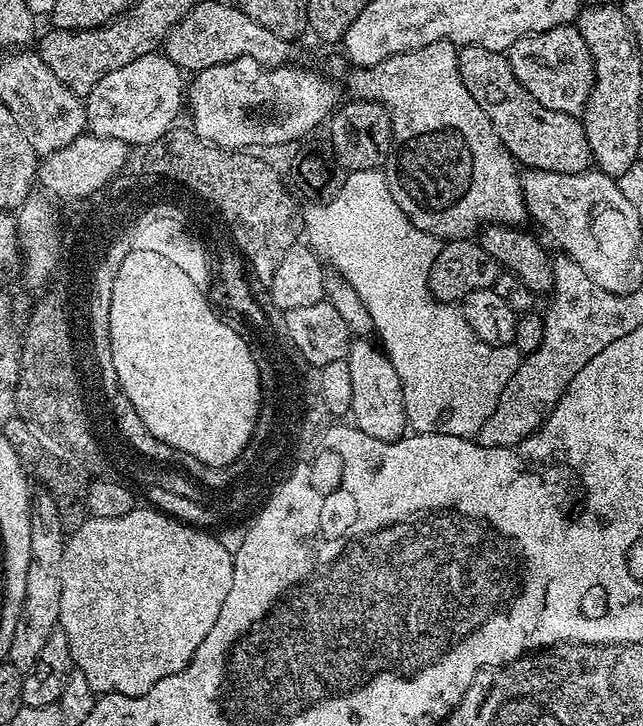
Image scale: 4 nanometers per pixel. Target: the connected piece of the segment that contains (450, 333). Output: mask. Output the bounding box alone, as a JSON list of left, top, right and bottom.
[302,168,522,438]

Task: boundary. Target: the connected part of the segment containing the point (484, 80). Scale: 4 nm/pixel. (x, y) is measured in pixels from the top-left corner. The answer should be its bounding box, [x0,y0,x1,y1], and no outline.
[458,46,593,174]

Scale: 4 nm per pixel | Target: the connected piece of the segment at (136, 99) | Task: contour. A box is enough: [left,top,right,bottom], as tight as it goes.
[84,51,186,146]

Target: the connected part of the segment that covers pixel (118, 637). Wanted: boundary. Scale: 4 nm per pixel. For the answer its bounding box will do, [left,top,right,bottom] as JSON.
[59,506,234,696]

